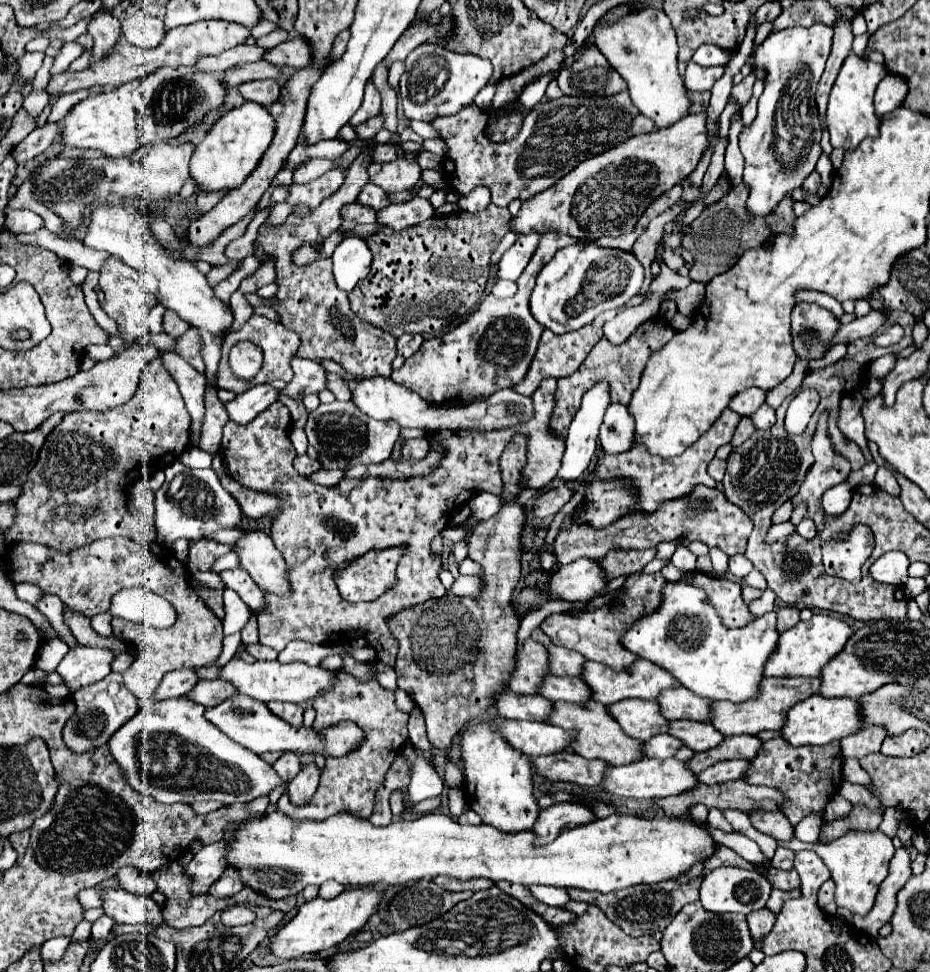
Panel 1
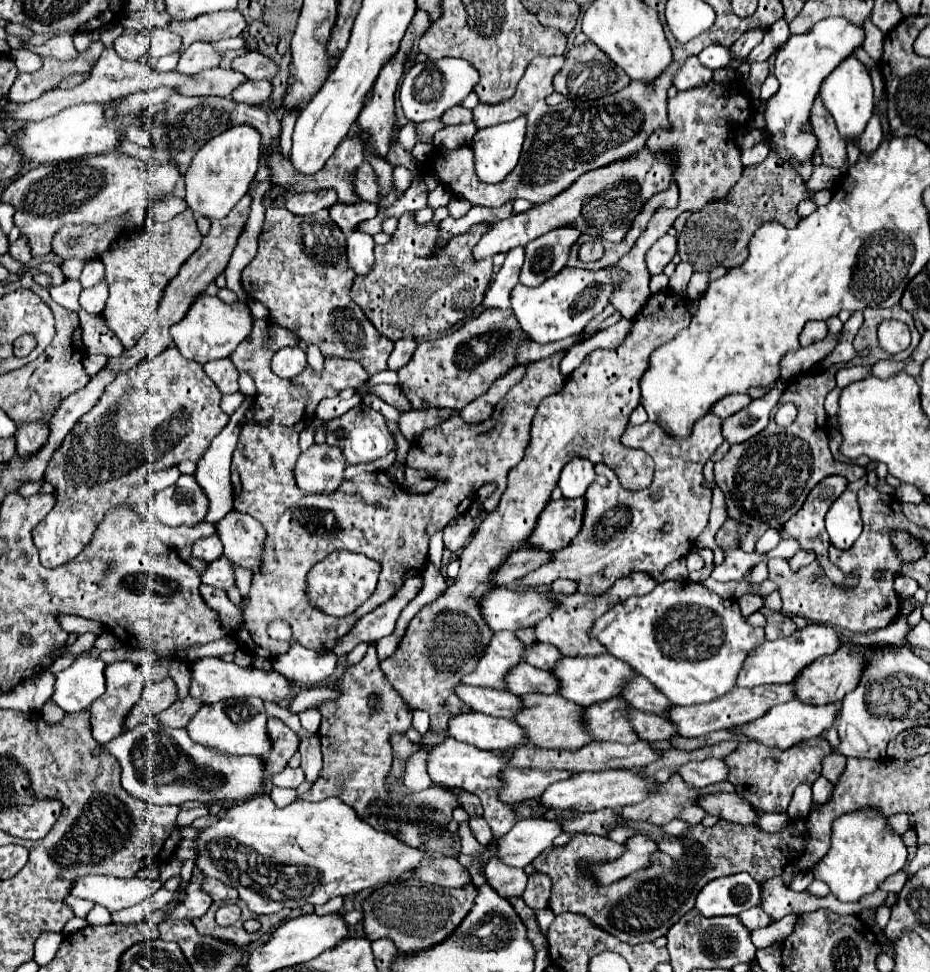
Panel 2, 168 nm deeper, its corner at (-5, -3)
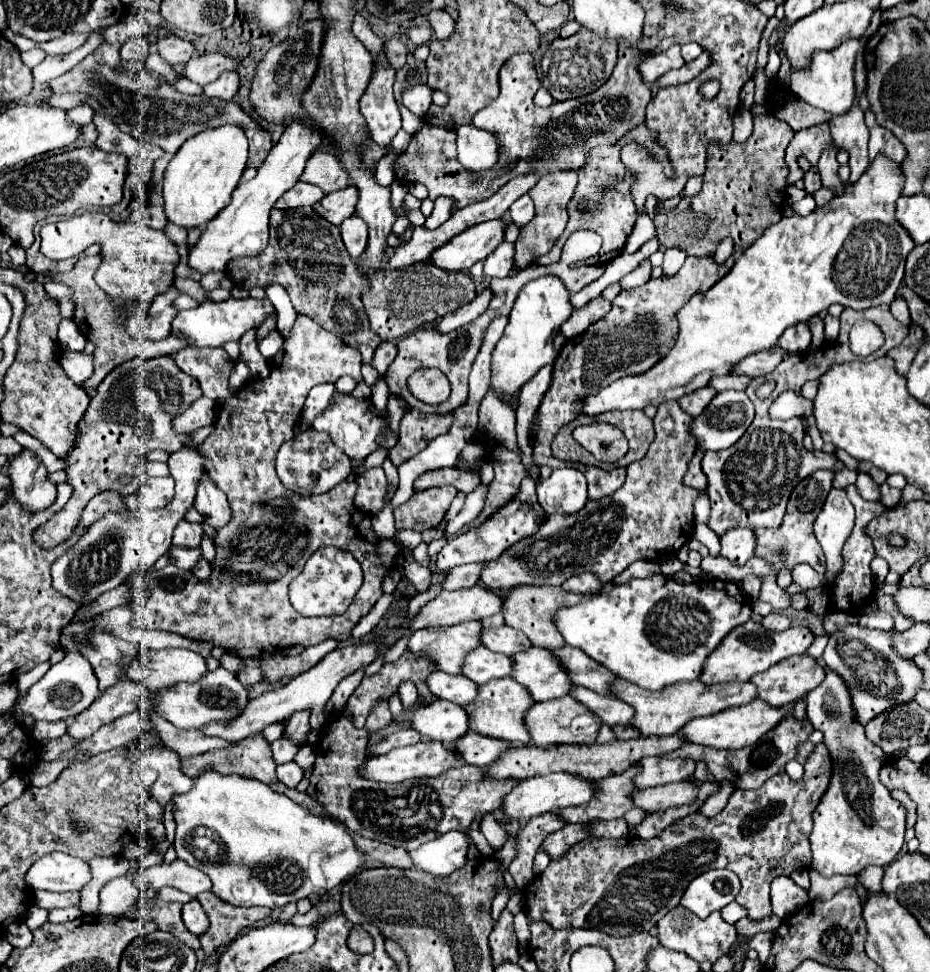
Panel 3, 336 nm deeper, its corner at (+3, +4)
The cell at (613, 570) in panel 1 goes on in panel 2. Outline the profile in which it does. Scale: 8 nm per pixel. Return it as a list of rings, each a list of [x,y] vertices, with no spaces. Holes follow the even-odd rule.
[[[705,415],[705,419],[695,423],[691,439],[671,439],[669,435],[663,435],[663,431],[659,431],[659,427],[651,421],[629,427],[621,437],[621,443],[643,449],[647,455],[651,455],[655,461],[653,483],[641,491],[625,489],[611,467],[597,463],[597,479],[585,493],[587,517],[583,521],[583,531],[579,531],[569,547],[555,551],[555,559],[551,563],[525,575],[521,583],[525,587],[537,587],[565,577],[577,581],[577,591],[581,593],[603,595],[617,579],[627,577],[633,571],[661,573],[671,561],[687,555],[697,535],[709,523],[713,491],[703,487],[703,465],[723,443],[721,423],[723,419],[717,415]],[[665,523],[671,523],[669,533],[661,531]]]

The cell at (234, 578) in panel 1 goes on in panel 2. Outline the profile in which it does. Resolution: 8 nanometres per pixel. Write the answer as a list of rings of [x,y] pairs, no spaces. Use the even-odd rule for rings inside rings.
[[[227,557],[223,559],[217,559],[209,565],[209,569],[205,573],[201,573],[201,581],[211,585],[211,587],[219,587],[219,589],[235,589],[237,587],[237,581],[235,581],[235,571],[233,571],[233,565]]]

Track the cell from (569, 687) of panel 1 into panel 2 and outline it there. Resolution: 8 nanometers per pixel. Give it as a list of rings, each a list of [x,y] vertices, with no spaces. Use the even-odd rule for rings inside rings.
[[[519,663],[515,671],[511,671],[511,687],[507,691],[515,695],[529,695],[529,693],[543,693],[553,695],[559,693],[559,679],[551,671],[539,671],[529,663]]]

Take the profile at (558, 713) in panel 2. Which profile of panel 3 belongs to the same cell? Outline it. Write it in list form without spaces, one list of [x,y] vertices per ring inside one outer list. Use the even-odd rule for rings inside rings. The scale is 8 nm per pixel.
[[[499,678],[499,680],[489,680],[483,686],[477,686],[477,696],[473,702],[465,706],[465,712],[469,716],[469,730],[497,738],[497,740],[509,740],[515,744],[531,744],[531,736],[527,736],[527,728],[523,724],[523,712],[533,704],[531,696],[515,684],[511,678]]]

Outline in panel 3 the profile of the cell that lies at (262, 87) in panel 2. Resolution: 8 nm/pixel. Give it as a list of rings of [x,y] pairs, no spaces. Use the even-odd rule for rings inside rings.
[[[221,72],[221,76],[203,88],[207,98],[221,98],[231,100],[239,90],[239,76],[235,72]]]

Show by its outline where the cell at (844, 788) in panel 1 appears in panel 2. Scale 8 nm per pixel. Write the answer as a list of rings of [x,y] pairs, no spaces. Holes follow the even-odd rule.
[[[831,753],[829,757],[825,757],[825,761],[823,761],[823,777],[829,779],[833,785],[839,781],[843,769],[845,769],[845,757],[843,755]]]

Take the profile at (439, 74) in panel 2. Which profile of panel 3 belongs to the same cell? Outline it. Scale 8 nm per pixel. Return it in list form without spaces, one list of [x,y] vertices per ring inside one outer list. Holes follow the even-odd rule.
[[[413,84],[403,94],[403,106],[415,116],[425,116],[425,112],[431,106],[431,88],[427,84]]]

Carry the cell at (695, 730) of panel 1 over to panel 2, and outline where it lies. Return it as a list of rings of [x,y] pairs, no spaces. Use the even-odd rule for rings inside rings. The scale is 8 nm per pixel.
[[[635,709],[627,711],[625,715],[631,719],[631,723],[633,723],[637,735],[639,735],[639,739],[647,739],[647,741],[671,741],[671,737],[679,735],[677,733],[677,725],[671,719],[663,717],[663,715],[651,715],[651,713],[635,711]]]

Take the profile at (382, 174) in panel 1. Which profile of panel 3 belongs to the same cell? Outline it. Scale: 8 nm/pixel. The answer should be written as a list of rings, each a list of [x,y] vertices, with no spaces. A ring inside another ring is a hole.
[[[315,150],[309,156],[299,180],[315,184],[323,192],[335,192],[349,186],[349,174],[341,166],[341,162],[325,150]]]

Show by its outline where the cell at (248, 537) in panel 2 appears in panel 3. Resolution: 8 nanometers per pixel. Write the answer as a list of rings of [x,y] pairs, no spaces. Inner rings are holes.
[[[203,474],[197,484],[193,506],[203,516],[203,522],[207,522],[213,528],[225,526],[231,518],[231,510],[229,510],[223,490],[207,474]]]

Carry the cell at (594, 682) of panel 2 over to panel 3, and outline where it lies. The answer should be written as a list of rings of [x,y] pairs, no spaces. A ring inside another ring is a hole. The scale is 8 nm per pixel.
[[[531,646],[529,650],[511,656],[511,660],[511,678],[525,686],[535,702],[567,696],[573,686],[571,680],[567,680],[567,672],[555,664],[555,658],[545,648]]]

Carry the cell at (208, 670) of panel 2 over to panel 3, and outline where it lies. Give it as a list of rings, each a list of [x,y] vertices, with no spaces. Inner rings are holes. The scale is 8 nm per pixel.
[[[163,648],[147,650],[137,654],[131,664],[123,670],[123,678],[145,686],[151,692],[159,688],[199,680],[207,672],[205,658],[185,648]]]

